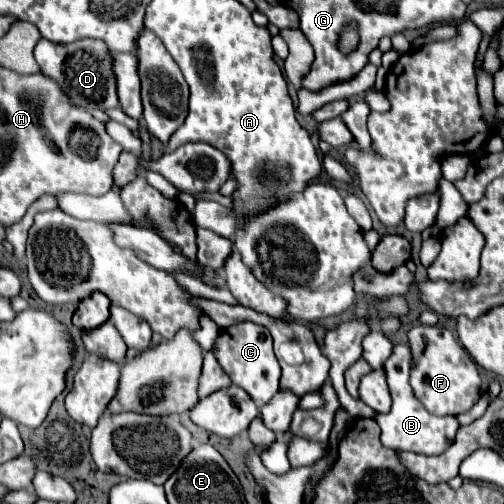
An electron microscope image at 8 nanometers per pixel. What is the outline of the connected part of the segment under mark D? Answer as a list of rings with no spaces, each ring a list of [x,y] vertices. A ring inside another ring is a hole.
[[[40,40],[34,48],[34,58],[40,66],[40,72],[48,78],[52,78],[62,92],[70,98],[70,102],[78,108],[116,108],[116,80],[112,76],[112,52],[108,52],[106,44],[100,44],[98,40],[78,40],[72,44],[52,44],[48,40]]]

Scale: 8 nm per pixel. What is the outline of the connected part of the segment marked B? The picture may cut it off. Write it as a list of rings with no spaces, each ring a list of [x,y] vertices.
[[[398,344],[394,348],[392,356],[384,364],[386,380],[388,380],[390,394],[392,394],[392,408],[390,408],[390,412],[376,416],[376,422],[382,428],[380,440],[384,446],[388,446],[392,450],[406,450],[406,452],[416,452],[416,454],[424,454],[424,456],[434,456],[434,454],[444,452],[452,444],[460,424],[458,424],[456,416],[446,416],[446,418],[432,416],[420,404],[420,400],[416,400],[416,396],[408,384],[410,362],[412,362],[410,348],[406,344]]]

